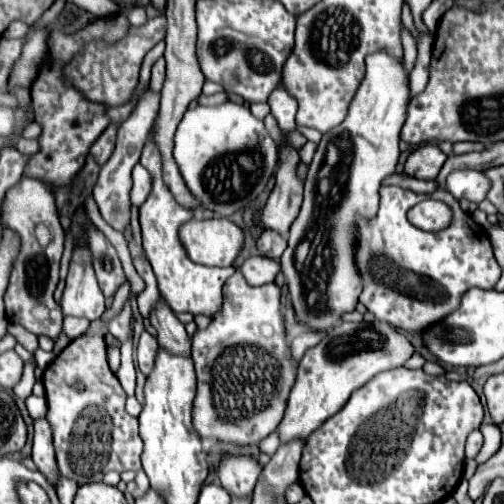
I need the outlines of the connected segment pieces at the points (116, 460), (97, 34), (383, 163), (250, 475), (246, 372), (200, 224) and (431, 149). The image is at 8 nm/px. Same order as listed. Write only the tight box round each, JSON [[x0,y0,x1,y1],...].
[[43,281,143,483],[25,15,129,185],[281,49,411,329],[219,457,261,499],[191,271,299,445],[181,219,245,267],[405,143,447,179]]

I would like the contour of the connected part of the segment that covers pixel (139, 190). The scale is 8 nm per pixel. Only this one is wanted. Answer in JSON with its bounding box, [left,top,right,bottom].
[131,163,151,207]

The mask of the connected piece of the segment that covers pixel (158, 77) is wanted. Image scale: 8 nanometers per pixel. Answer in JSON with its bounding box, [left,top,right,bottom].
[149,57,165,93]

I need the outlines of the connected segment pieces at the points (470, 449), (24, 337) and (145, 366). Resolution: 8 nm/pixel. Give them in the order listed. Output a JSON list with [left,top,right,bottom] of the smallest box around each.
[[465,429,483,459],[7,323,37,353],[137,331,157,375]]

